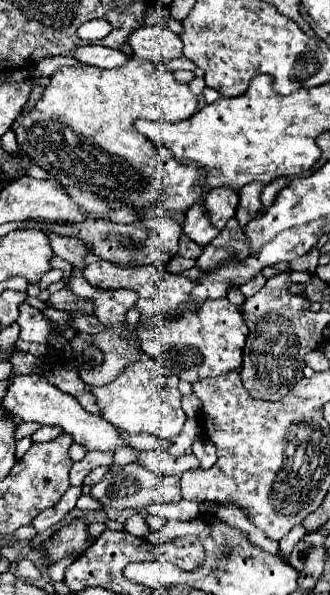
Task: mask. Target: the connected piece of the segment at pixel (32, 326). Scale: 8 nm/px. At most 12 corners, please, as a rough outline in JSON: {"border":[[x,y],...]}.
{"border":[[19,305],[19,339],[47,343],[49,319],[39,309]]}

